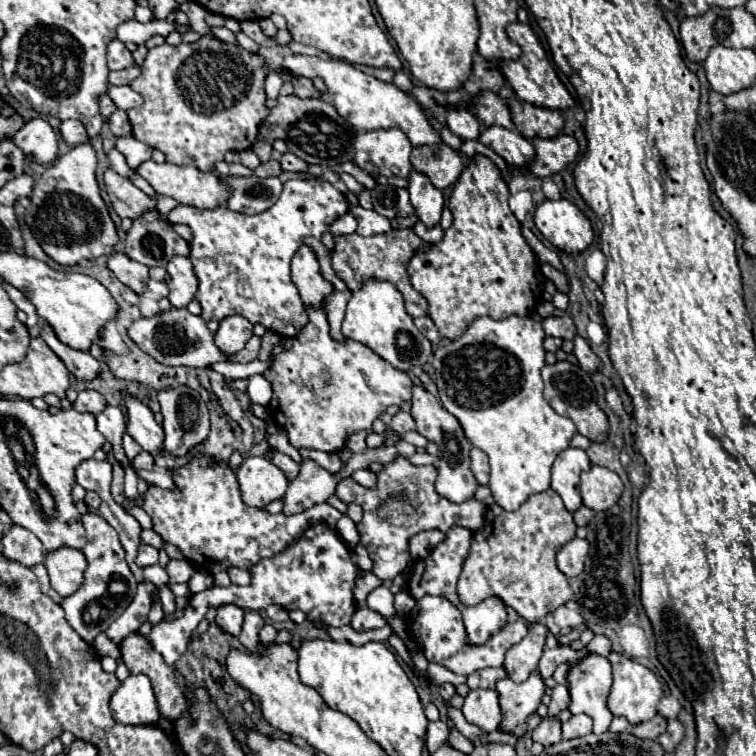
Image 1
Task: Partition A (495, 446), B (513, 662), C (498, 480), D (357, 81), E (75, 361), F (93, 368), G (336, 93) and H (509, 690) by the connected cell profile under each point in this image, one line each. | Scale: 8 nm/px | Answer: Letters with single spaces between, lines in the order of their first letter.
A C
B
D G
E F
H

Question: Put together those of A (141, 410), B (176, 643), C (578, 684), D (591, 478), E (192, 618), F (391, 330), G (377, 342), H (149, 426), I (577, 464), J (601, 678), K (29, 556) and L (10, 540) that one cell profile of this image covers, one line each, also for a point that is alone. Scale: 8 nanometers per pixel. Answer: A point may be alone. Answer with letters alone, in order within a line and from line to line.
A H
B E
C J
D
F G
I
K L

